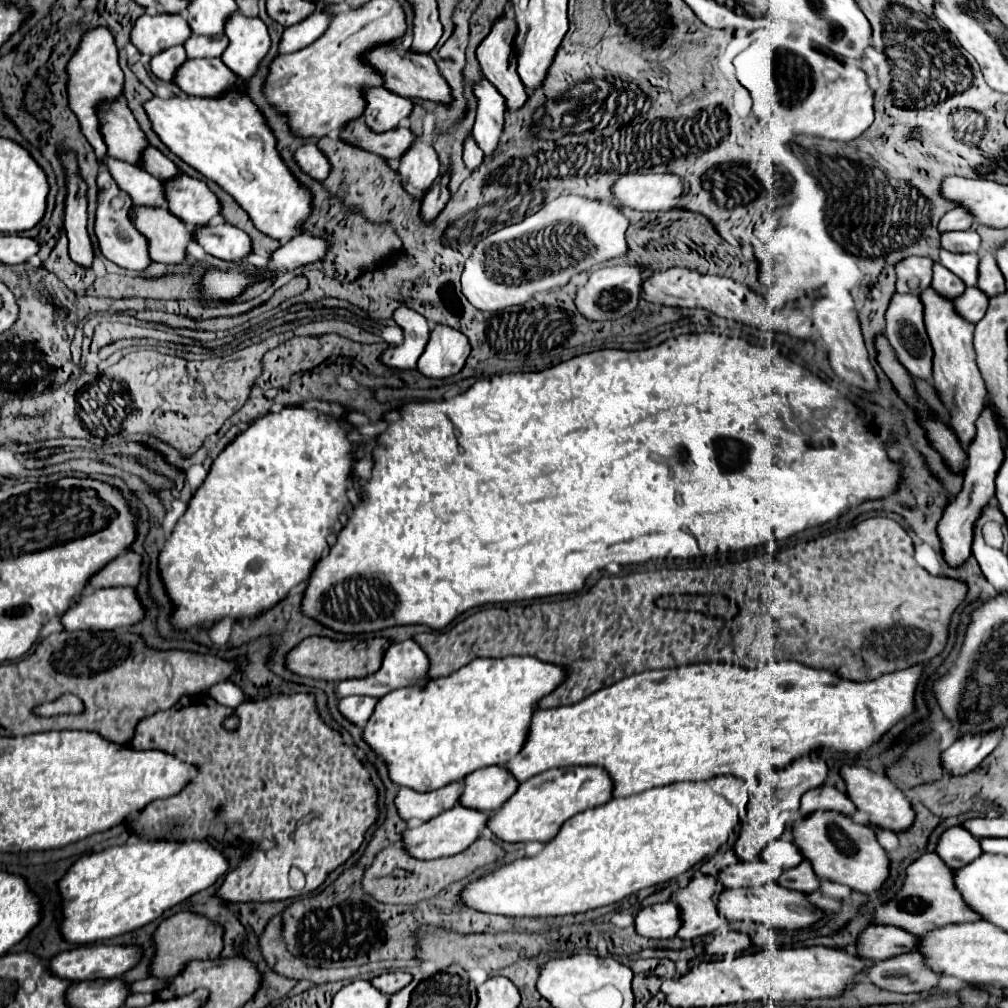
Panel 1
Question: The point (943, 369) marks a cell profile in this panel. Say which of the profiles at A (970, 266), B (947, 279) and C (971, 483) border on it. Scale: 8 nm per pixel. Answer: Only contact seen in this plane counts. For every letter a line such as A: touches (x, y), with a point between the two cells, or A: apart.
A: apart
B: touches (940, 295)
C: touches (975, 424)

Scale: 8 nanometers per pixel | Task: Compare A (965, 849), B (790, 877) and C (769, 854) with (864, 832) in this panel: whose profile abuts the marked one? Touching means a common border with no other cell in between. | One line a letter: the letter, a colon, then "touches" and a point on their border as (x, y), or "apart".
A: apart
B: touches (812, 868)
C: touches (798, 849)

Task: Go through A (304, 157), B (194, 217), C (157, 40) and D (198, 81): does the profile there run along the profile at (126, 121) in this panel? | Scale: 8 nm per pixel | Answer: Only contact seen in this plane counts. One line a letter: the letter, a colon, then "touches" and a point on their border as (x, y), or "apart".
A: apart
B: apart
C: apart
D: apart

